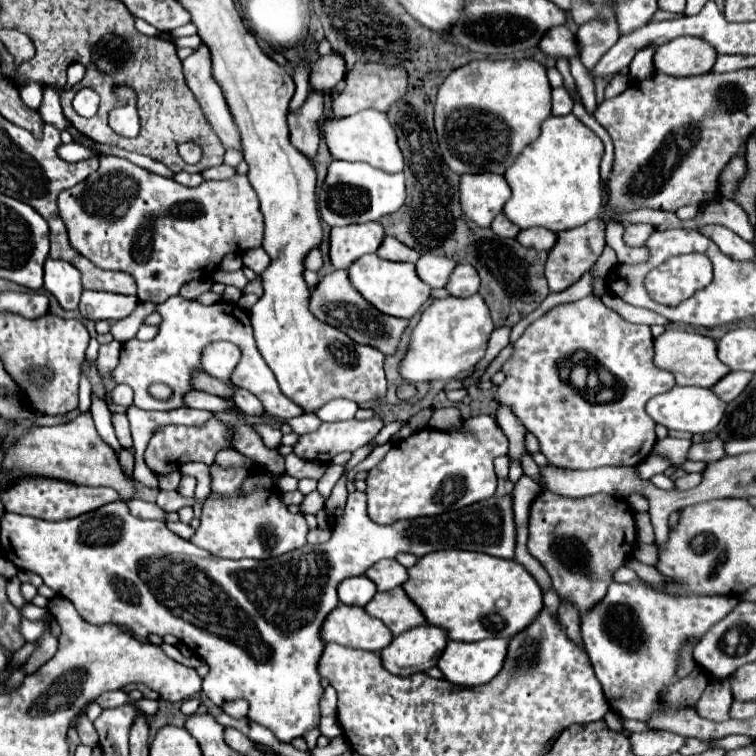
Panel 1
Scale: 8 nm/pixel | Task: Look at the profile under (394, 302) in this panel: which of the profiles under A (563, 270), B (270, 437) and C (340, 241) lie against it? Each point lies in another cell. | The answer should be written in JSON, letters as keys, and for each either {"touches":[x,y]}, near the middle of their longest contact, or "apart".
{"A":"apart","B":"apart","C":{"touches":[361,256]}}

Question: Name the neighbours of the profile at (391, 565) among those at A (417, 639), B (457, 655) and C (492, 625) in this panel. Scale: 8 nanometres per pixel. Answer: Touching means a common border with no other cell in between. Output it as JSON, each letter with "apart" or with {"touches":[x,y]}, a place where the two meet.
{"A":"apart","B":"apart","C":{"touches":[407,577]}}

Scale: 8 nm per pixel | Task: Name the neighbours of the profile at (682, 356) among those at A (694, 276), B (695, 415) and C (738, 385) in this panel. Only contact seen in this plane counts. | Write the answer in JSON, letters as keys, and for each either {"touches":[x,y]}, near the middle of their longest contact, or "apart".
{"A":"apart","B":{"touches":[693,385]},"C":{"touches":[721,378]}}

